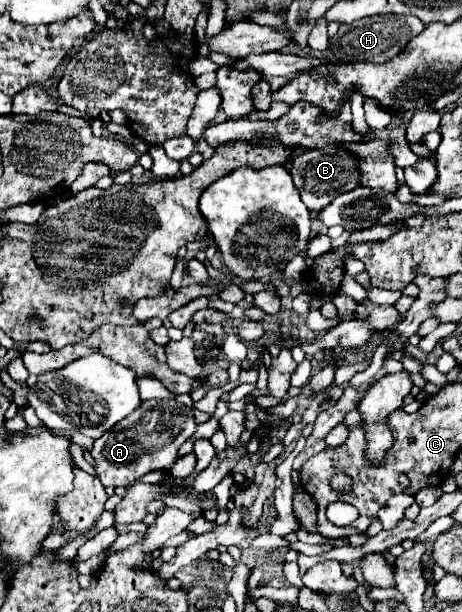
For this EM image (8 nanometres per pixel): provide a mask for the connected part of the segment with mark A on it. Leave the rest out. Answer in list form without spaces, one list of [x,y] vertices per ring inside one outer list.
[[[175,398],[173,400],[147,400],[141,404],[137,412],[117,422],[109,432],[105,432],[101,438],[95,440],[91,448],[91,456],[95,460],[95,474],[105,488],[117,488],[117,486],[129,486],[153,470],[167,470],[177,462],[181,444],[187,442],[195,434],[195,430],[197,430],[197,420],[193,416],[191,406],[185,406],[177,402]]]

